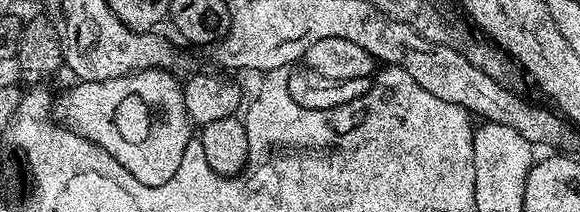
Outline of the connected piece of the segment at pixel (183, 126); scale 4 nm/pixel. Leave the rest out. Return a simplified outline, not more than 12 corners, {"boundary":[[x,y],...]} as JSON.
{"boundary":[[162,67],[75,81],[53,111],[137,181],[177,173],[193,142]]}

